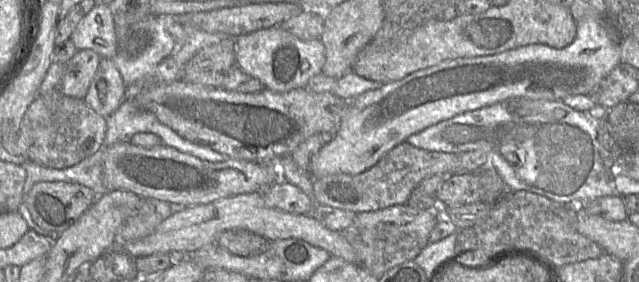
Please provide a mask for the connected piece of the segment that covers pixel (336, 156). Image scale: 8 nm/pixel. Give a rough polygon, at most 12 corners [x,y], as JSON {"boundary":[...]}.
{"boundary":[[603,18],[567,47],[445,60],[352,98],[310,176],[513,97],[589,95],[621,62]]}

